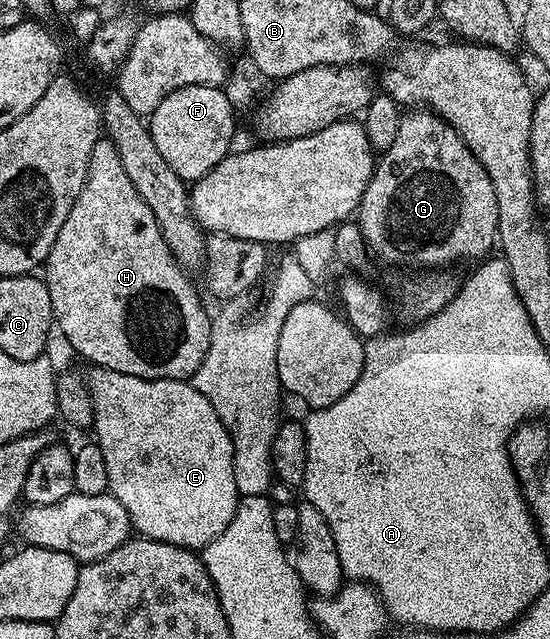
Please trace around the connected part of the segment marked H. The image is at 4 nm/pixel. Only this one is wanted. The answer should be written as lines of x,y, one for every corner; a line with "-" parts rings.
107,137
97,139
95,148
91,148
91,160
87,168
87,176
71,212
67,212
67,220
63,220
63,228
59,228
59,236
55,236
55,244
49,250
49,257
43,266
43,277
46,286
51,292
51,308
55,319
56,329
61,329
63,337
69,341
69,346
81,358
86,358
89,364
101,366
111,372
119,372
127,376
139,376
140,378
180,378
192,379
193,373
203,364
205,353
209,347
211,336
211,314
205,311
201,298
197,295
195,287
189,283
186,271
175,260
171,248
163,240
163,232
159,232
159,224
147,208
143,196
135,192
135,184
127,177
127,172
119,160
119,152
115,152
115,144

